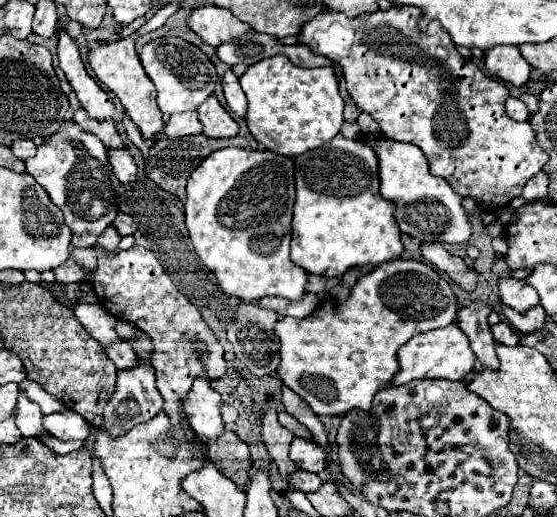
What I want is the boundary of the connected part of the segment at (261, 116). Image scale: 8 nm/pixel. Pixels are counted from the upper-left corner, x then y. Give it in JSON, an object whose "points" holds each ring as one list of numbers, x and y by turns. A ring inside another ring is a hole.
{"points":[[276,55,250,65,240,77,240,85,248,99,248,129,260,145,274,153,296,157,332,141,340,133,344,123,344,101,338,93,338,81,332,67,302,69,286,55]]}

